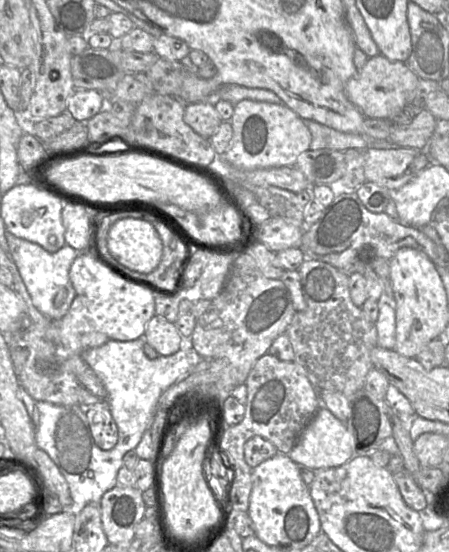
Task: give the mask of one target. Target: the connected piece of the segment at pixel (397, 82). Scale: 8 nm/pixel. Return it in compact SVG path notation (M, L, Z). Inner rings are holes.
M378 54L368 57L366 64L348 80L345 92L366 118L386 119L408 104L408 95L417 87L419 80L406 62L391 61Z

